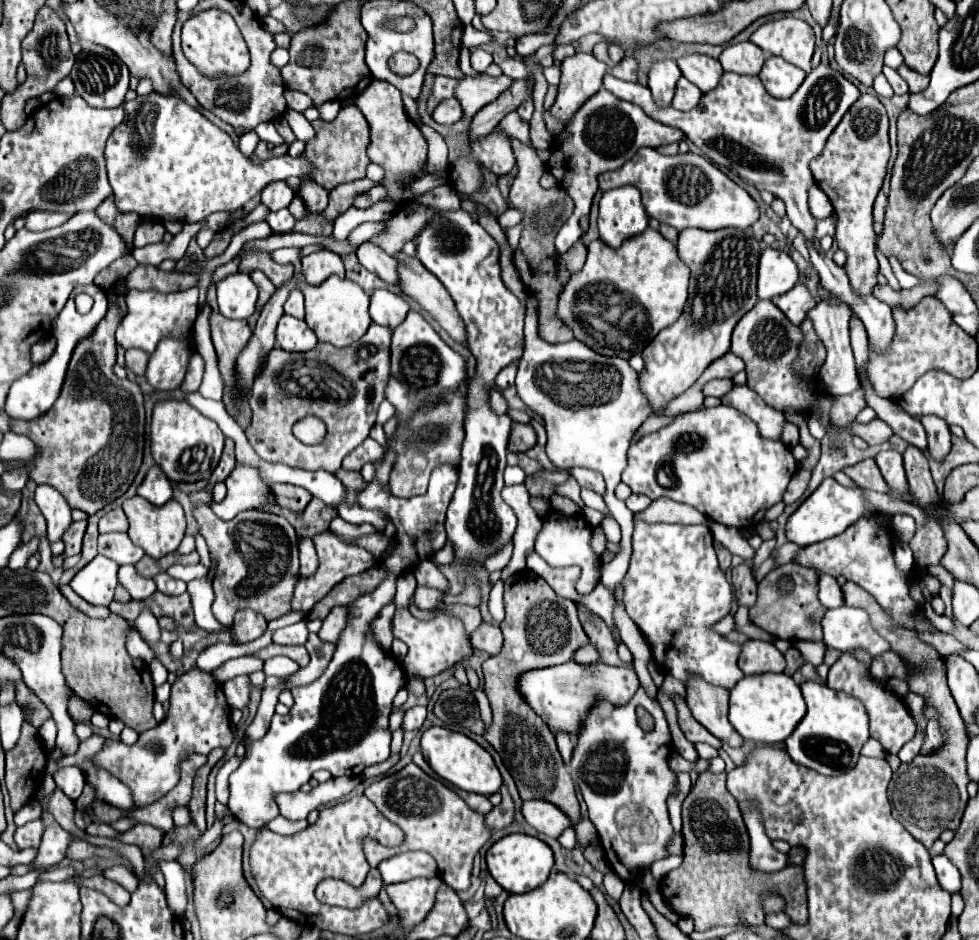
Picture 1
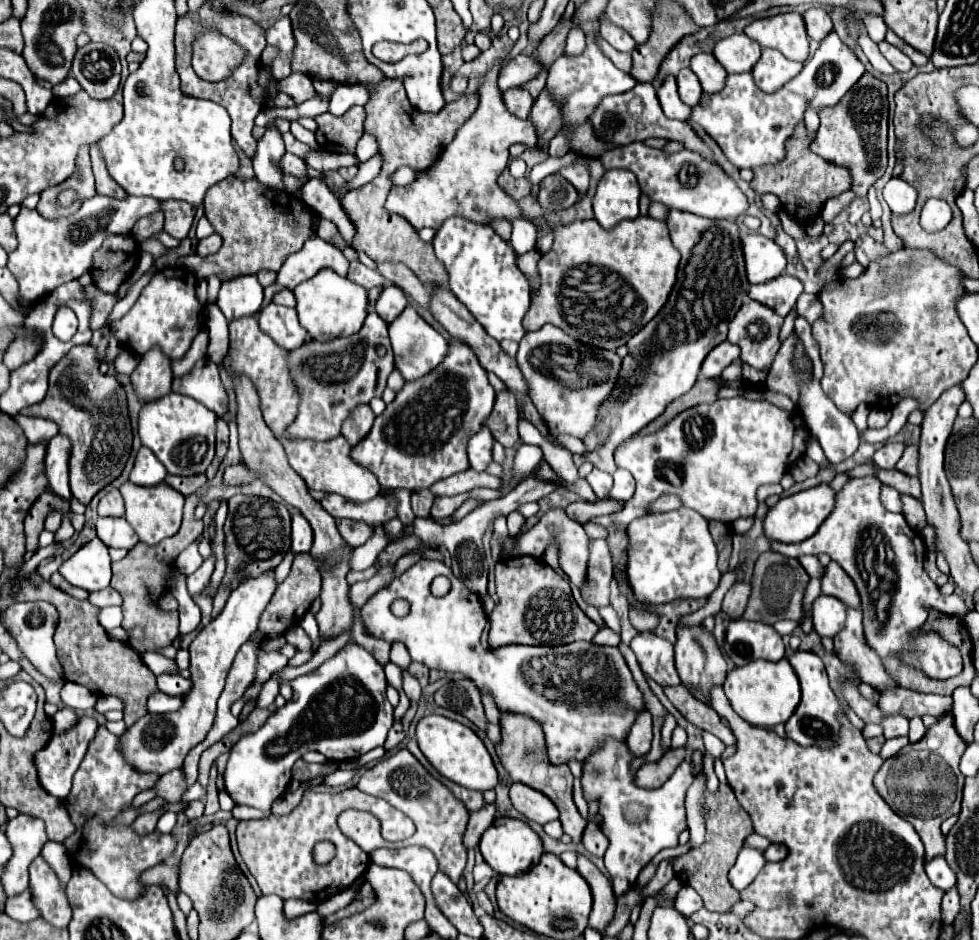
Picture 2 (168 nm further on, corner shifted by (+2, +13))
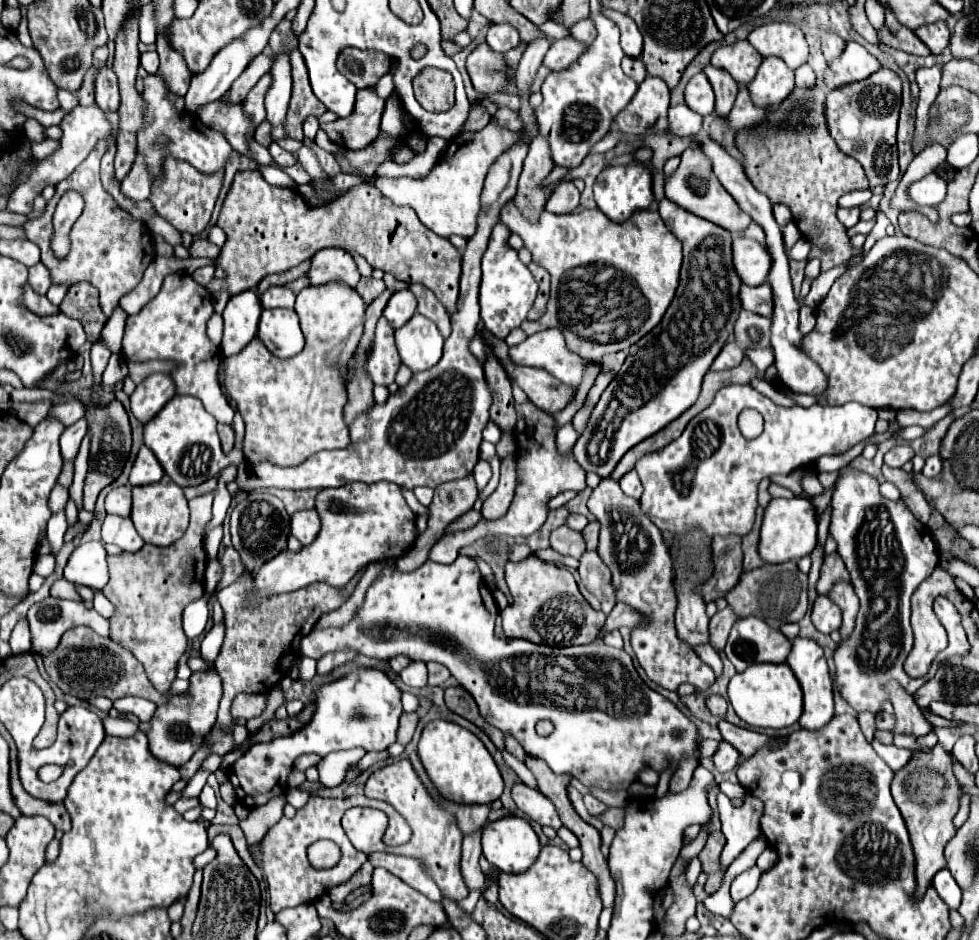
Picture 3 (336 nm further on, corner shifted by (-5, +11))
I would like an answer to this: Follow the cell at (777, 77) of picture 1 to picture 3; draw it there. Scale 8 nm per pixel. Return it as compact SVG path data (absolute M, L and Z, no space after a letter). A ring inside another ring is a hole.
M767 57L747 89L753 103L779 105L795 89L795 71L789 69L779 57Z

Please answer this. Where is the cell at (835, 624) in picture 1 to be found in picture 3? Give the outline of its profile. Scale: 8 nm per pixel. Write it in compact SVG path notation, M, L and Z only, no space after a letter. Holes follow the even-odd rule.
M817 597L815 599L815 605L813 605L813 613L811 613L811 619L815 623L815 627L829 635L833 631L837 631L841 627L841 609L829 599L829 597Z

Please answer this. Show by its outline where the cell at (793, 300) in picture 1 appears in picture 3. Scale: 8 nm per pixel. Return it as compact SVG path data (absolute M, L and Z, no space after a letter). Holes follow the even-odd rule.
M763 283L759 287L741 287L741 303L743 309L759 313L763 317L771 317L773 315L773 289L771 285Z

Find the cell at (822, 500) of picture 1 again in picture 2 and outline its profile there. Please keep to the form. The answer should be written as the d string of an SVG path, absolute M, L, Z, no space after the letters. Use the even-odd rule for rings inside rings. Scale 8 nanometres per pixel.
M818 485L800 493L794 493L790 497L780 497L780 501L768 509L764 517L764 535L768 541L778 541L778 543L802 543L808 537L812 537L822 521L830 515L834 507L834 497L836 493L830 489L830 485Z

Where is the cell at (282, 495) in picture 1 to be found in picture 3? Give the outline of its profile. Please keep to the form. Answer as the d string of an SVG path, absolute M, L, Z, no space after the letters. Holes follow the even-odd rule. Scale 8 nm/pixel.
M215 491L189 501L191 523L181 541L175 541L165 549L145 545L137 553L109 557L111 579L105 585L103 595L117 609L117 615L111 617L111 639L121 643L143 663L149 681L161 693L171 689L177 661L187 649L187 637L181 627L181 613L185 605L199 599L205 591L203 573L207 557L203 551L203 527L211 519L213 495Z

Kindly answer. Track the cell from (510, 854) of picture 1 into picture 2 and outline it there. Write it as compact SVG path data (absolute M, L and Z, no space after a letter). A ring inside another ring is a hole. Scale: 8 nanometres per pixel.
M512 817L494 819L494 823L482 833L478 847L484 861L500 875L522 875L524 871L534 867L544 853L540 837L524 821Z

